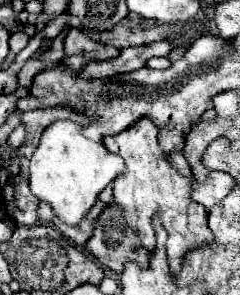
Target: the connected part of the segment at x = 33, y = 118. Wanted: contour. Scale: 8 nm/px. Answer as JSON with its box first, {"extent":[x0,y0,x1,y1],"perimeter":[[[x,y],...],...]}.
{"extent":[20,106,88,178],"perimeter":[[[66,106],[22,112],[20,122],[26,128],[26,138],[24,138],[22,146],[20,146],[20,174],[22,174],[22,178],[28,178],[30,176],[28,174],[28,160],[34,154],[34,150],[36,150],[36,146],[40,142],[42,132],[50,126],[50,122],[56,122],[56,120],[72,120],[72,122],[76,122],[80,126],[84,126],[88,122],[86,116],[76,114],[70,108],[66,108]]]}

